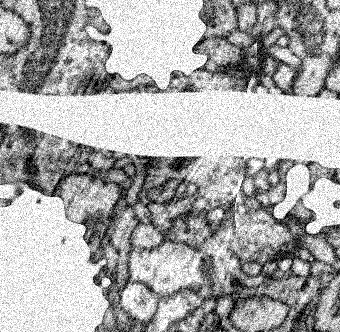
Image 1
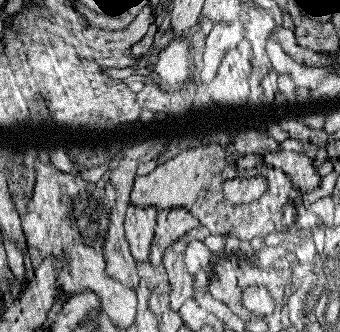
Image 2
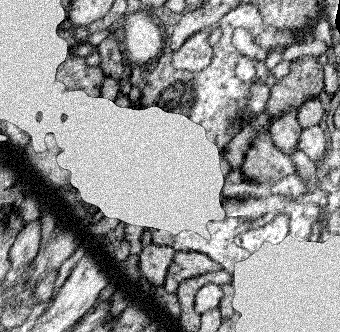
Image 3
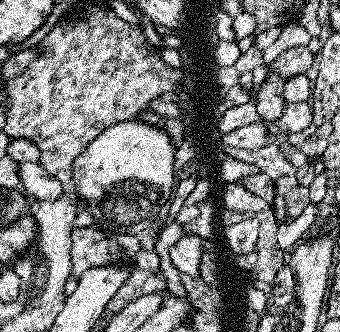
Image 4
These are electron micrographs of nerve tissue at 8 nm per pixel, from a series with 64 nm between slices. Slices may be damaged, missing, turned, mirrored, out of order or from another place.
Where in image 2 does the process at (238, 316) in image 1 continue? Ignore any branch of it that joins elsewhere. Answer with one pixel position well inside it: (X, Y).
(259, 300)

